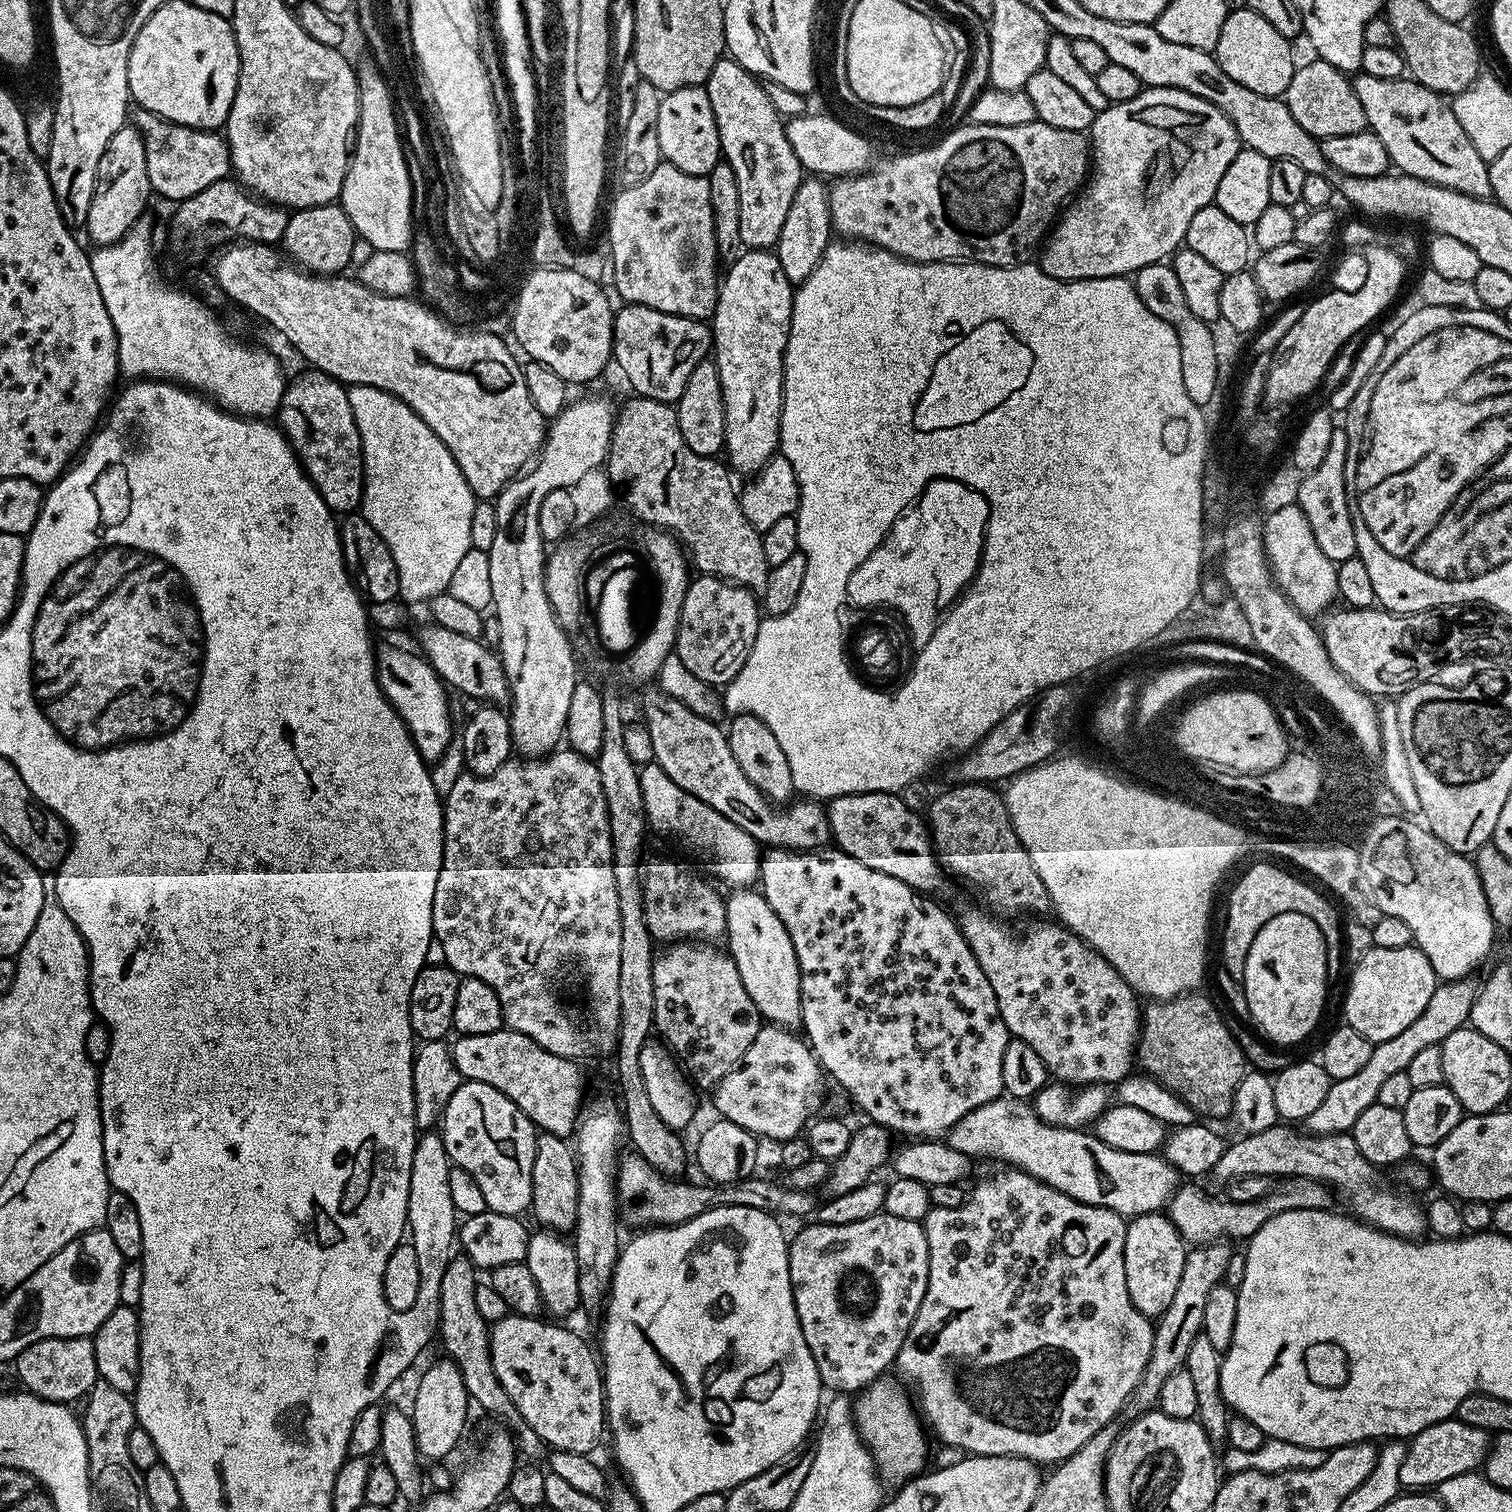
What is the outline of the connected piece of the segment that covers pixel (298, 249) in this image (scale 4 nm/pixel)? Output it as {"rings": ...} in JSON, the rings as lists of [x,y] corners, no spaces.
{"rings":[[[333,202],[313,208],[295,209],[286,222],[282,248],[288,259],[304,271],[317,276],[335,276],[349,267],[350,252],[356,238],[350,218],[346,218],[339,203]]]}

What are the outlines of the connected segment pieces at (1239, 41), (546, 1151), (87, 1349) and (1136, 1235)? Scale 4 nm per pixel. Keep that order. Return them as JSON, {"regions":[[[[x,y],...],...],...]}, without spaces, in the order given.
{"regions":[[[[1245,6],[1231,9],[1226,22],[1222,22],[1222,34],[1218,34],[1214,55],[1222,70],[1226,70],[1234,82],[1246,86],[1246,90],[1254,90],[1254,94],[1263,96],[1283,97],[1298,67],[1297,61],[1292,61],[1292,47],[1285,36],[1266,22],[1266,18]]],[[[540,1132],[536,1137],[536,1149],[534,1150],[534,1174],[530,1174],[530,1186],[532,1187],[531,1215],[536,1215],[536,1220],[541,1229],[568,1234],[575,1229],[578,1218],[578,1166],[573,1145],[567,1139],[558,1134]]],[[[87,1336],[78,1338],[46,1338],[26,1346],[14,1361],[16,1376],[21,1380],[23,1391],[33,1392],[38,1398],[71,1405],[72,1400],[83,1401],[88,1391],[96,1385],[94,1346]]],[[[1160,1212],[1131,1217],[1127,1225],[1124,1265],[1130,1302],[1134,1302],[1134,1306],[1142,1314],[1150,1318],[1159,1318],[1166,1306],[1170,1306],[1174,1290],[1178,1290],[1178,1278],[1182,1278],[1182,1266],[1186,1255],[1186,1241],[1167,1215]]]]}

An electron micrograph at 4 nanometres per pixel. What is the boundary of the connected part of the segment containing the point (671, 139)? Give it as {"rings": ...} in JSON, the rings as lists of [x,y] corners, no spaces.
{"rings":[[[707,87],[674,90],[661,99],[658,110],[658,142],[660,143],[660,155],[667,163],[678,166],[678,170],[686,174],[707,176],[708,171],[722,159],[718,126],[714,122],[714,110],[710,110]]]}

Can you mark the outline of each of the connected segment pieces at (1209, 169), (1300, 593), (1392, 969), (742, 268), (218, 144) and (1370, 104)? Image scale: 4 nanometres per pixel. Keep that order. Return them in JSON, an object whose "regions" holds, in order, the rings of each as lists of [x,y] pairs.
{"regions":[[[[1145,87],[1138,95],[1126,102],[1109,104],[1108,108],[1097,112],[1092,119],[1090,175],[1087,177],[1086,187],[1083,189],[1084,196],[1077,195],[1071,201],[1072,208],[1071,204],[1065,207],[1062,215],[1055,221],[1054,227],[1039,253],[1039,268],[1059,280],[1093,280],[1107,276],[1128,276],[1135,274],[1139,268],[1167,261],[1184,244],[1184,235],[1186,229],[1190,227],[1191,220],[1194,219],[1194,214],[1198,214],[1198,210],[1202,210],[1206,205],[1215,201],[1218,182],[1222,182],[1222,174],[1226,174],[1226,166],[1230,166],[1230,162],[1234,162],[1241,147],[1240,135],[1238,130],[1234,130],[1234,122],[1230,122],[1230,118],[1226,118],[1226,114],[1222,114],[1222,110],[1218,110],[1218,106],[1206,102],[1206,98],[1186,94],[1186,90]]],[[[1295,503],[1285,506],[1277,513],[1267,514],[1263,521],[1263,536],[1272,576],[1289,602],[1309,618],[1327,613],[1335,605],[1332,603],[1337,603],[1340,594],[1337,564],[1326,558],[1326,554],[1322,554],[1317,540],[1314,539],[1314,530],[1310,530],[1310,522],[1306,520],[1306,514],[1302,514]]],[[[1415,943],[1398,946],[1398,950],[1382,950],[1375,946],[1356,964],[1352,972],[1352,981],[1348,984],[1348,993],[1344,996],[1344,1016],[1347,1027],[1358,1030],[1373,1045],[1402,1034],[1430,1002],[1438,978],[1421,948]]],[[[763,248],[744,250],[731,261],[728,273],[723,273],[716,297],[716,311],[710,317],[710,340],[714,345],[714,359],[724,399],[724,448],[736,472],[755,474],[764,467],[780,447],[780,419],[782,418],[782,390],[784,389],[784,355],[790,338],[792,297],[794,285],[782,271],[775,251]]],[[[141,107],[135,109],[134,126],[144,143],[146,174],[155,195],[179,202],[198,194],[198,190],[206,190],[206,186],[214,186],[214,182],[229,175],[232,159],[228,153],[227,139],[219,131],[171,124]]],[[[1362,70],[1351,77],[1351,82],[1354,94],[1358,94],[1358,102],[1362,102],[1362,110],[1366,110],[1368,128],[1376,135],[1378,142],[1386,146],[1391,167],[1397,173],[1413,176],[1443,188],[1453,188],[1462,194],[1481,198],[1492,196],[1488,164],[1478,154],[1478,150],[1474,150],[1474,142],[1466,138],[1462,122],[1458,122],[1451,103],[1441,93],[1432,92],[1411,78],[1374,78],[1374,74],[1366,74]]]]}

